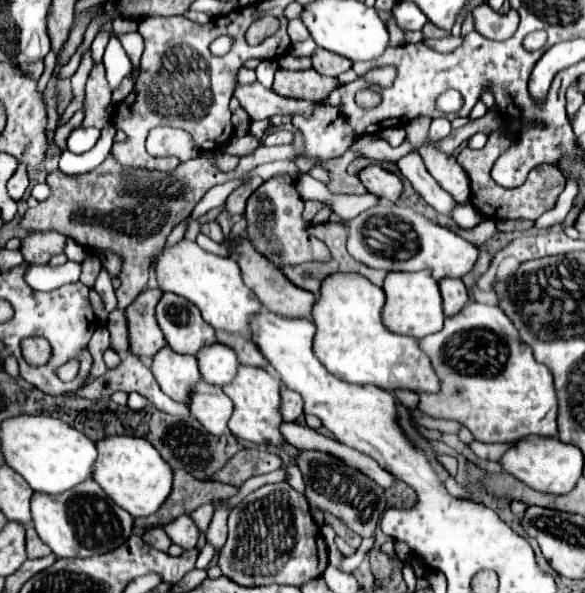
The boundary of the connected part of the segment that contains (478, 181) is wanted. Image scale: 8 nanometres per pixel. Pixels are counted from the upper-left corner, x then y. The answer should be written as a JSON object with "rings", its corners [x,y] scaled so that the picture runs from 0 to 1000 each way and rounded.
{"rings":[[[844,223],[834,229],[834,239],[824,253],[803,253],[793,250],[783,260],[783,273],[793,280],[800,300],[803,300],[803,317],[807,317],[807,344],[814,347],[814,354],[824,358],[824,364],[831,368],[903,368],[903,371],[916,371],[923,368],[930,358],[937,358],[940,351],[947,351],[950,334],[957,331],[957,324],[968,314],[968,300],[964,293],[940,277],[926,277],[916,280],[913,287],[906,287],[899,307],[885,317],[858,317],[851,314],[841,300],[838,300],[838,287],[848,273],[848,266],[855,263],[855,246],[872,246],[879,236],[868,236],[868,226],[855,226]]]}

